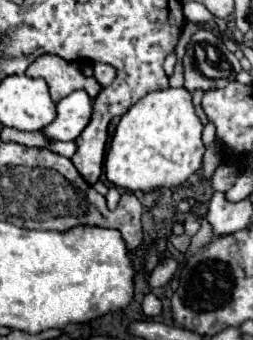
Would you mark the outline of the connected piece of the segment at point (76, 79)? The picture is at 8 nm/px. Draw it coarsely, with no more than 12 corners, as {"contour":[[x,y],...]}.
{"contour":[[37,58],[25,72],[43,78],[59,102],[73,90],[95,98],[101,86],[75,62]]}

